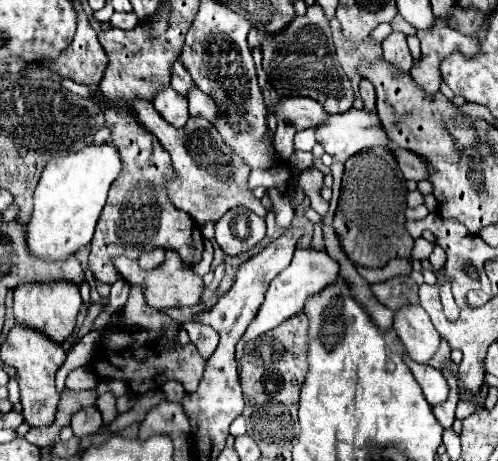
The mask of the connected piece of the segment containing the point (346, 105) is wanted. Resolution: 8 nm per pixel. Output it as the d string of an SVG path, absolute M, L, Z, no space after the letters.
M319 4L307 6L307 14L295 16L281 32L261 40L263 70L267 72L267 88L275 88L279 96L307 96L323 104L325 112L347 112L353 104L353 88L337 62L329 20Z

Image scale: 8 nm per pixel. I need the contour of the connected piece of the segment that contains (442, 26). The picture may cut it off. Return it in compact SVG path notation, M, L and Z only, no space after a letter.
M449 16L435 18L433 26L427 30L417 30L417 38L421 40L421 58L413 62L413 76L425 76L425 84L429 94L439 92L439 84L443 82L439 74L439 64L451 56L453 52L461 52L463 56L473 56L479 52L479 38L467 36L451 26Z

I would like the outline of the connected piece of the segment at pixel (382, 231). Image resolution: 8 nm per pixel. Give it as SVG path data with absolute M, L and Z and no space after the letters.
M389 146L361 150L345 162L343 188L333 228L353 264L379 268L391 258L409 258L413 238L405 228L407 186L403 172Z

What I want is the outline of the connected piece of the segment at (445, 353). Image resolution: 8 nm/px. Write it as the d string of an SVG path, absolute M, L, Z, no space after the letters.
M441 339L441 346L437 350L435 356L429 361L429 366L441 369L449 368L453 372L455 378L459 378L459 366L451 360L451 348L445 339Z

